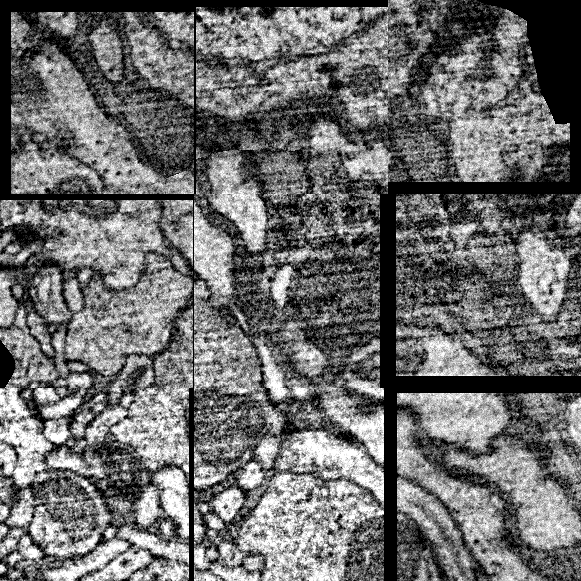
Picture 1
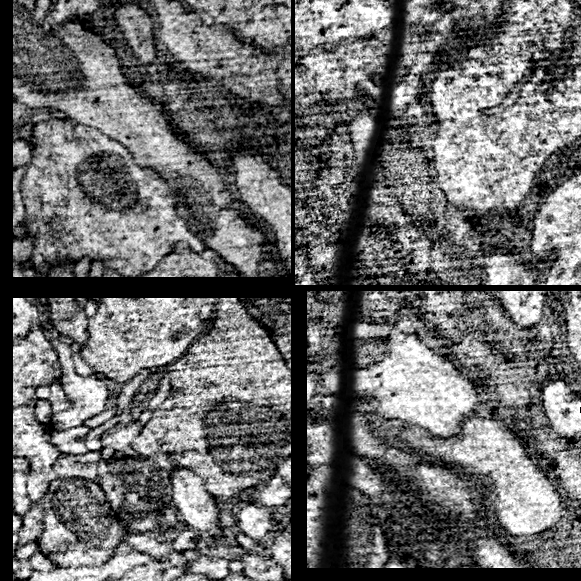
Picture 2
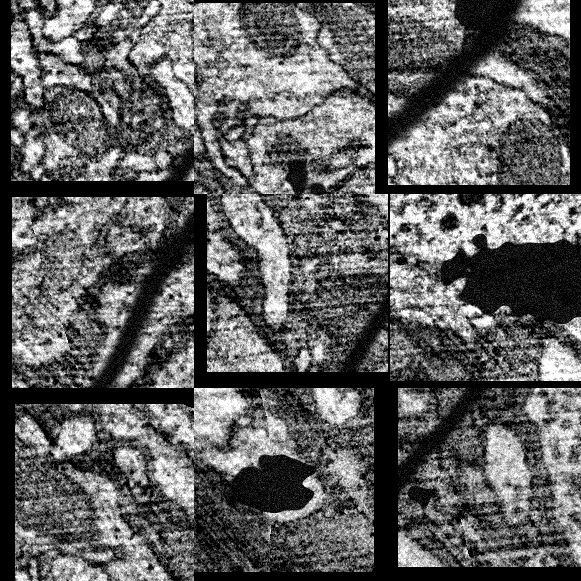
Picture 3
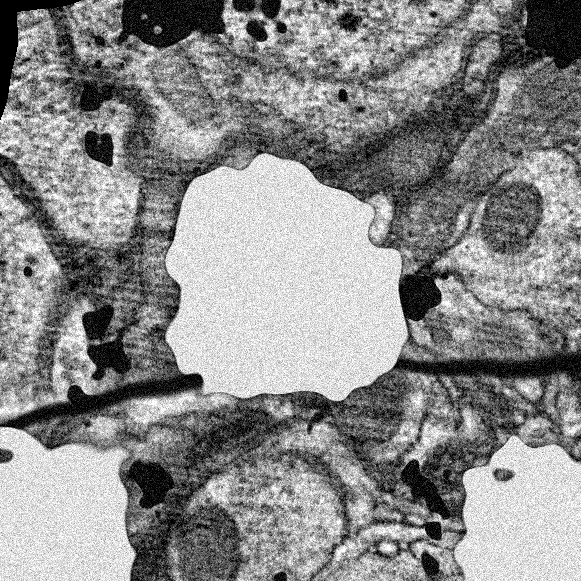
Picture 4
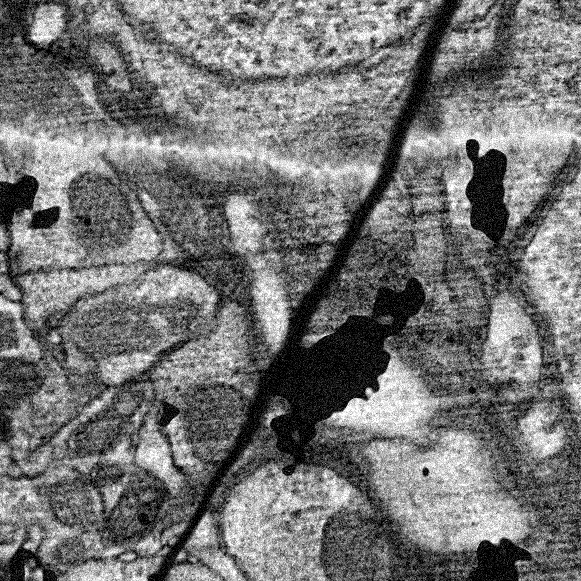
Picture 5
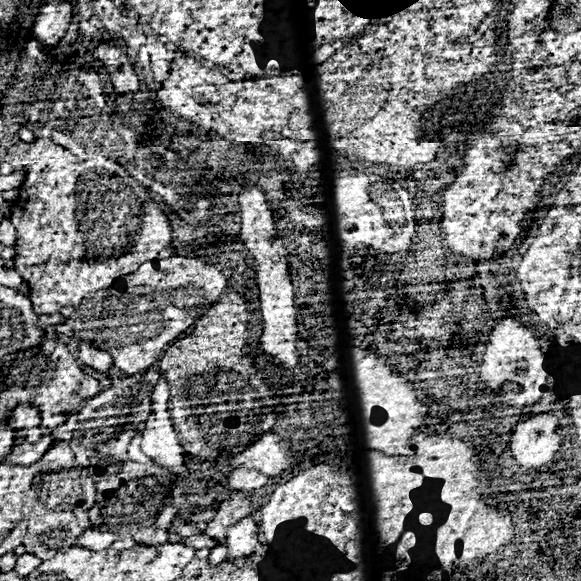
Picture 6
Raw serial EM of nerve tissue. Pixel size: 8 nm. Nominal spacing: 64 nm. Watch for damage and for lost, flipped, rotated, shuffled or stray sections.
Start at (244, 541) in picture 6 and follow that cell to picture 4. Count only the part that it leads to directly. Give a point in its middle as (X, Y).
(357, 505)

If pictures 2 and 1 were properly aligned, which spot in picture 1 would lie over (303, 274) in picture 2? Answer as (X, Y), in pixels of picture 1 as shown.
(278, 275)

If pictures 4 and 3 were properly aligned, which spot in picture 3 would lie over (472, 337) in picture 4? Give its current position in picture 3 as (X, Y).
(315, 147)

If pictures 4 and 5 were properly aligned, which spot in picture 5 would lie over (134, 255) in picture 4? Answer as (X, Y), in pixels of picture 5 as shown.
(451, 237)

